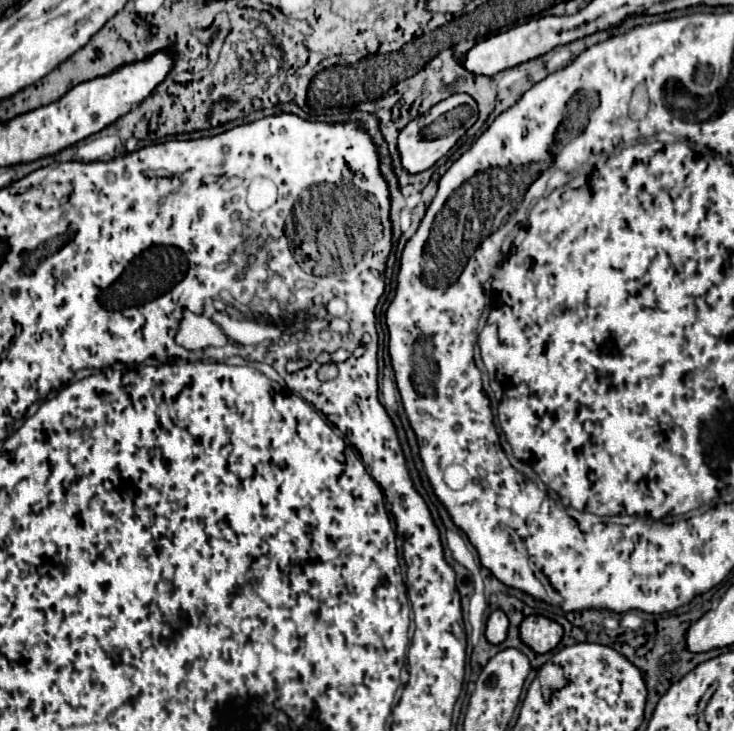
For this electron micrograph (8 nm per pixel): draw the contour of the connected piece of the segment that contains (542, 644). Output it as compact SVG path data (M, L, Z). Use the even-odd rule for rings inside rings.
M530 615L520 625L520 639L534 651L534 653L548 653L552 651L562 639L562 627L546 617Z

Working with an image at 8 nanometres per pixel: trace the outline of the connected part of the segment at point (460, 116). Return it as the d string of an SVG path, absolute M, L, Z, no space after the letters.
M456 93L456 95L440 101L430 111L416 117L414 121L410 121L400 131L400 135L398 135L398 151L400 151L402 167L412 175L430 169L440 157L444 157L456 145L456 141L464 135L464 131L474 121L476 121L476 101L470 95Z

